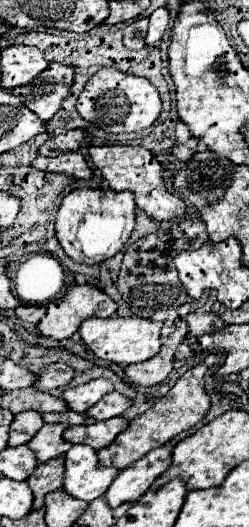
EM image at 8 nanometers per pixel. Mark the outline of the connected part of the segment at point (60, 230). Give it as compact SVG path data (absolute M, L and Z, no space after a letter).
M73 189L65 195L57 221L55 231L63 251L77 263L83 265L97 265L105 259L113 257L123 249L127 239L135 229L135 199L131 191L115 193L111 189Z

